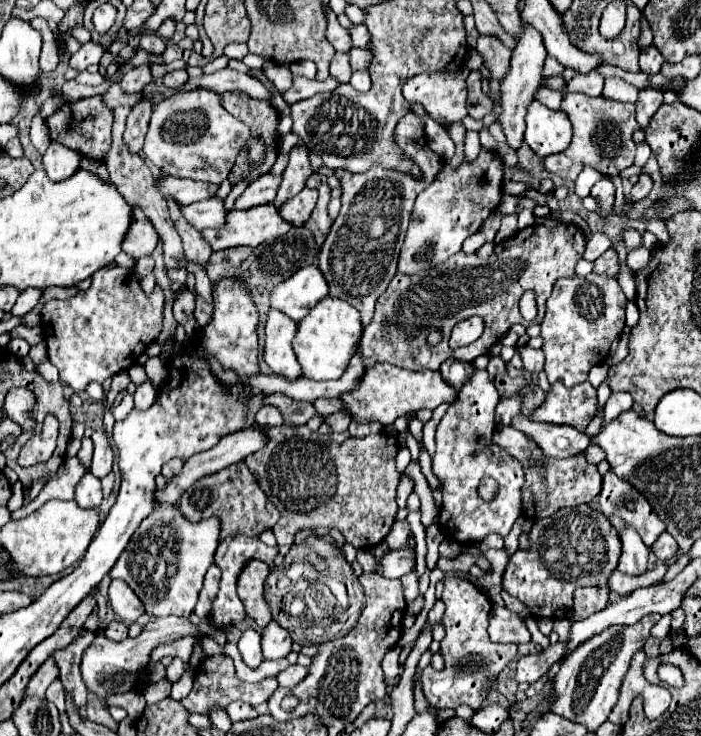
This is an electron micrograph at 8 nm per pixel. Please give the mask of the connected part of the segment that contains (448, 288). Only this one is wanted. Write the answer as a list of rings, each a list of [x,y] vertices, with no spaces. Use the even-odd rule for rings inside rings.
[[[534,223],[518,231],[510,239],[496,243],[488,259],[458,251],[448,261],[432,269],[418,271],[414,275],[396,273],[388,289],[378,297],[372,323],[362,331],[364,365],[390,363],[410,371],[422,371],[438,369],[446,359],[472,363],[476,357],[486,355],[490,347],[498,343],[514,323],[530,327],[544,319],[546,301],[552,293],[554,283],[562,277],[574,275],[574,267],[584,255],[584,245],[584,235],[574,225],[560,223],[556,231],[550,233],[540,223]],[[524,291],[536,293],[538,315],[534,321],[526,321],[520,315],[518,303]],[[472,315],[480,315],[484,319],[484,335],[466,347],[448,351],[448,337],[452,327]],[[384,321],[388,323],[386,331],[380,329]],[[432,329],[440,329],[444,333],[444,339],[438,345],[428,345],[426,341]]]

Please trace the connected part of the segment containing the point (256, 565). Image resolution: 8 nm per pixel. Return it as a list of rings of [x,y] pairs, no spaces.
[[[250,561],[250,565],[246,565],[246,569],[242,571],[242,577],[238,579],[238,597],[244,603],[246,613],[260,627],[266,627],[272,621],[270,609],[266,607],[266,601],[262,597],[262,589],[268,573],[270,573],[270,567],[266,563]]]

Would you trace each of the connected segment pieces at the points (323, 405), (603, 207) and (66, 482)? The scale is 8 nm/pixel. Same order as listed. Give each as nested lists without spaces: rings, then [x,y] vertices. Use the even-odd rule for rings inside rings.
[[[318,399],[314,403],[314,407],[316,407],[316,411],[320,415],[332,415],[332,413],[338,413],[338,411],[346,413],[346,407],[344,407],[344,403],[340,399]]]
[[[608,177],[600,179],[600,181],[592,187],[590,195],[598,201],[596,213],[598,213],[602,219],[606,219],[608,215],[612,215],[612,211],[614,211],[614,183],[612,183]]]
[[[76,457],[66,459],[64,465],[58,469],[58,473],[38,493],[38,497],[32,503],[22,505],[18,511],[14,511],[12,519],[22,519],[26,515],[34,513],[40,505],[44,505],[44,501],[50,501],[50,499],[62,499],[62,501],[74,499],[74,489],[76,489],[78,481],[82,479],[84,473],[86,471],[84,471],[84,467],[80,465],[80,461]]]

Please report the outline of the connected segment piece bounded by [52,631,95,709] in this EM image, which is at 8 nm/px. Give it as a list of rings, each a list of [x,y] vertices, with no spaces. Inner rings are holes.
[[[84,631],[84,635],[76,637],[66,649],[56,651],[52,655],[60,667],[60,681],[64,685],[64,691],[72,697],[76,709],[86,705],[86,685],[84,685],[82,675],[80,675],[80,663],[82,663],[85,649],[94,638],[94,633]]]

